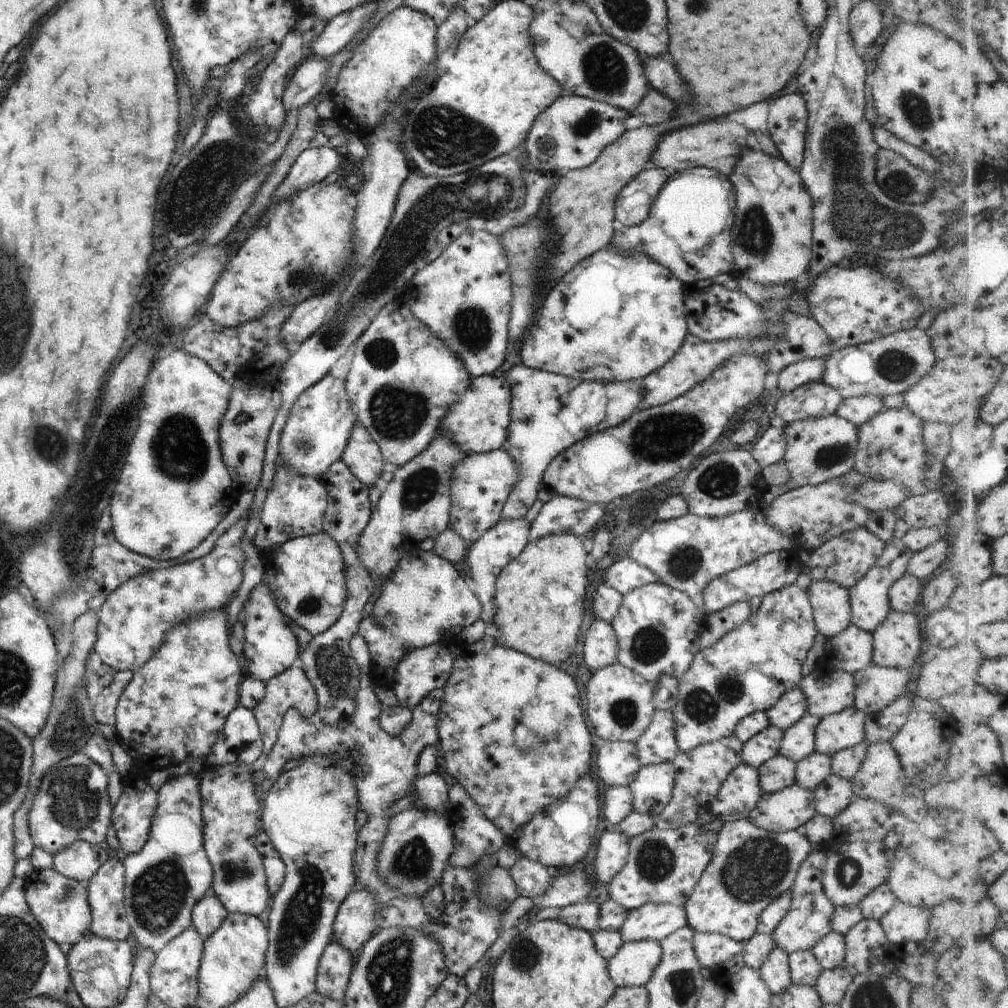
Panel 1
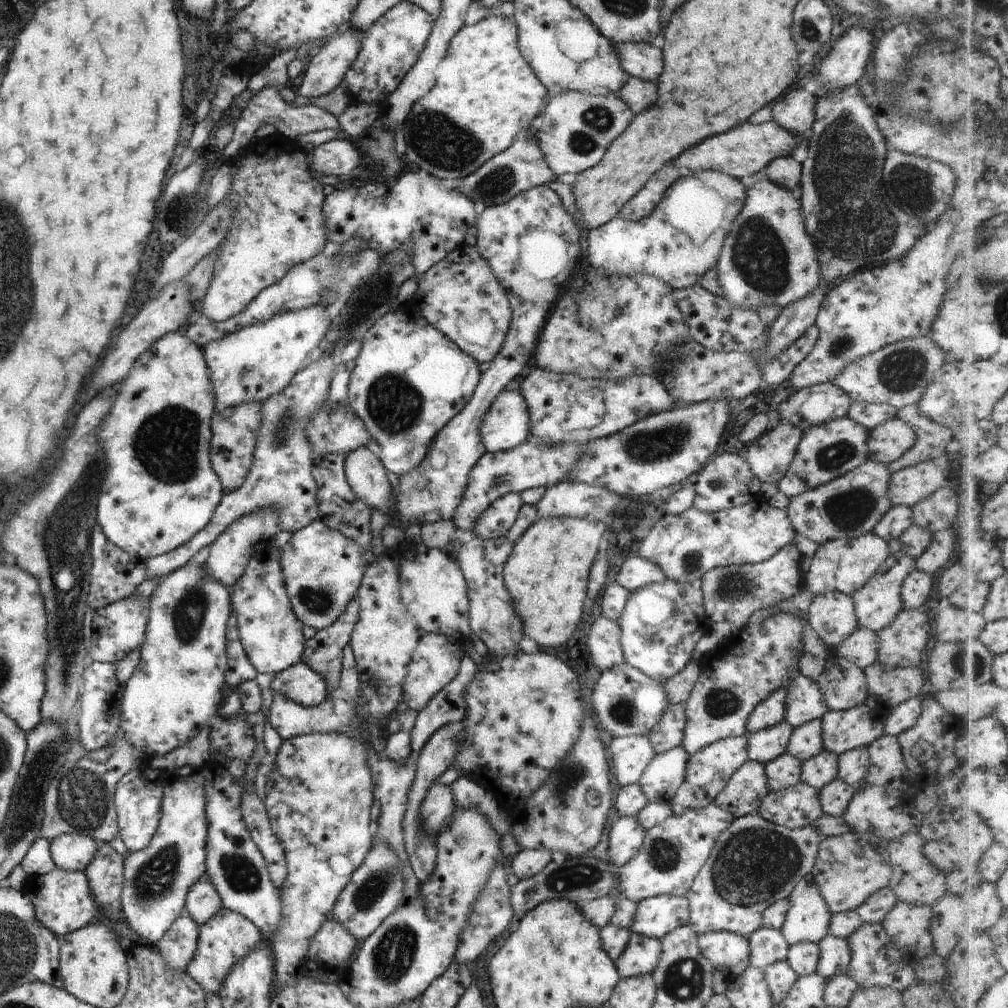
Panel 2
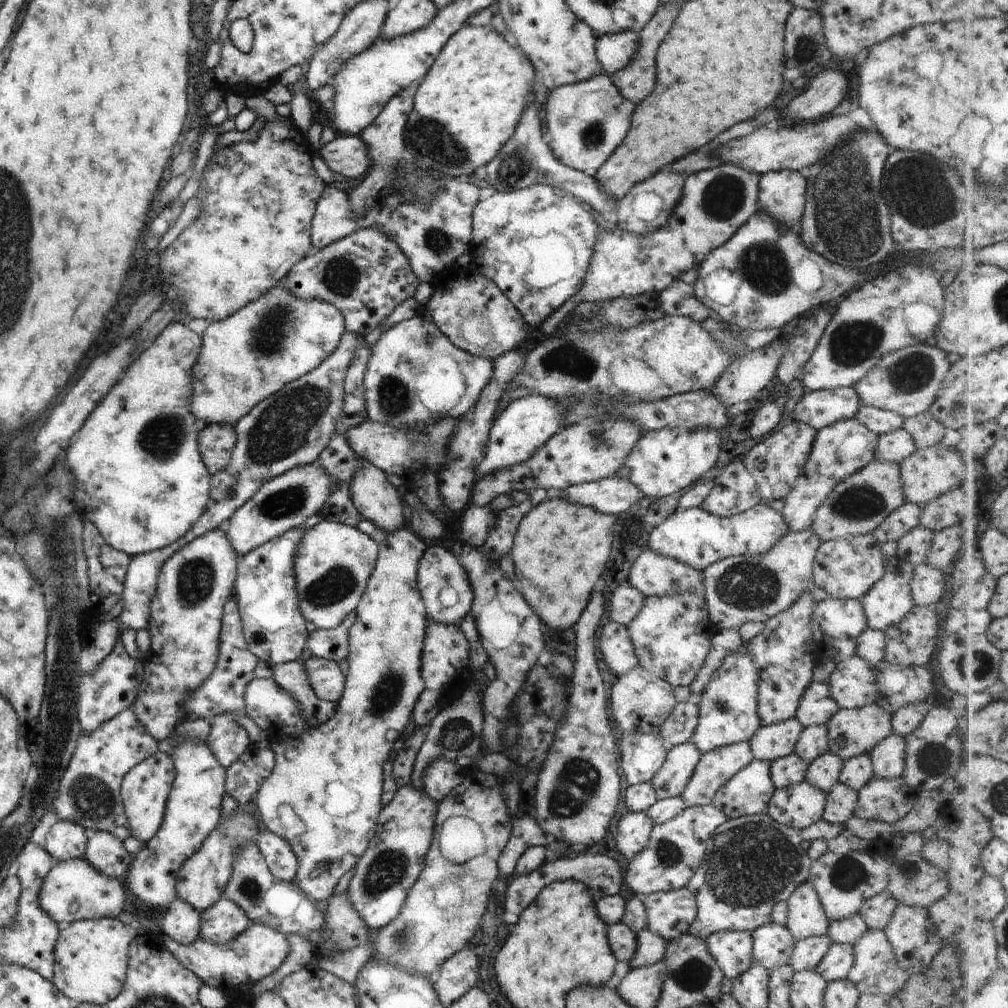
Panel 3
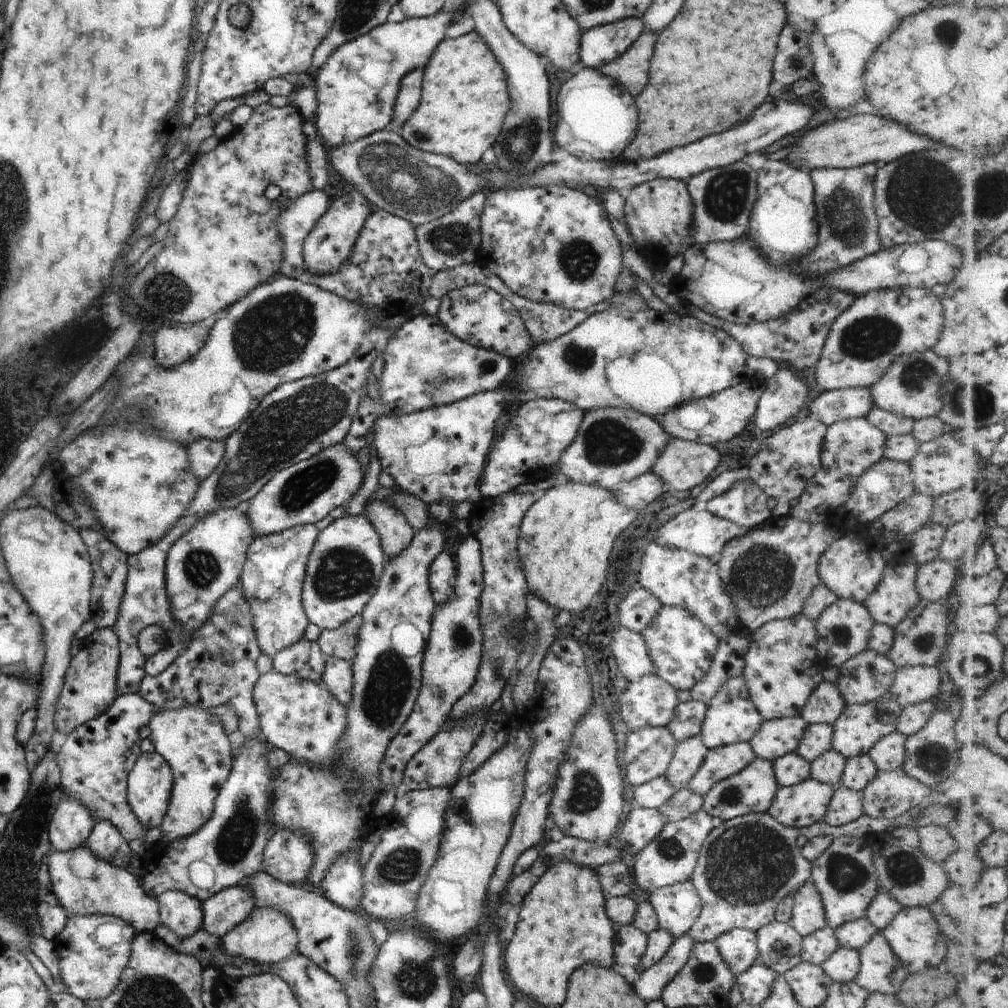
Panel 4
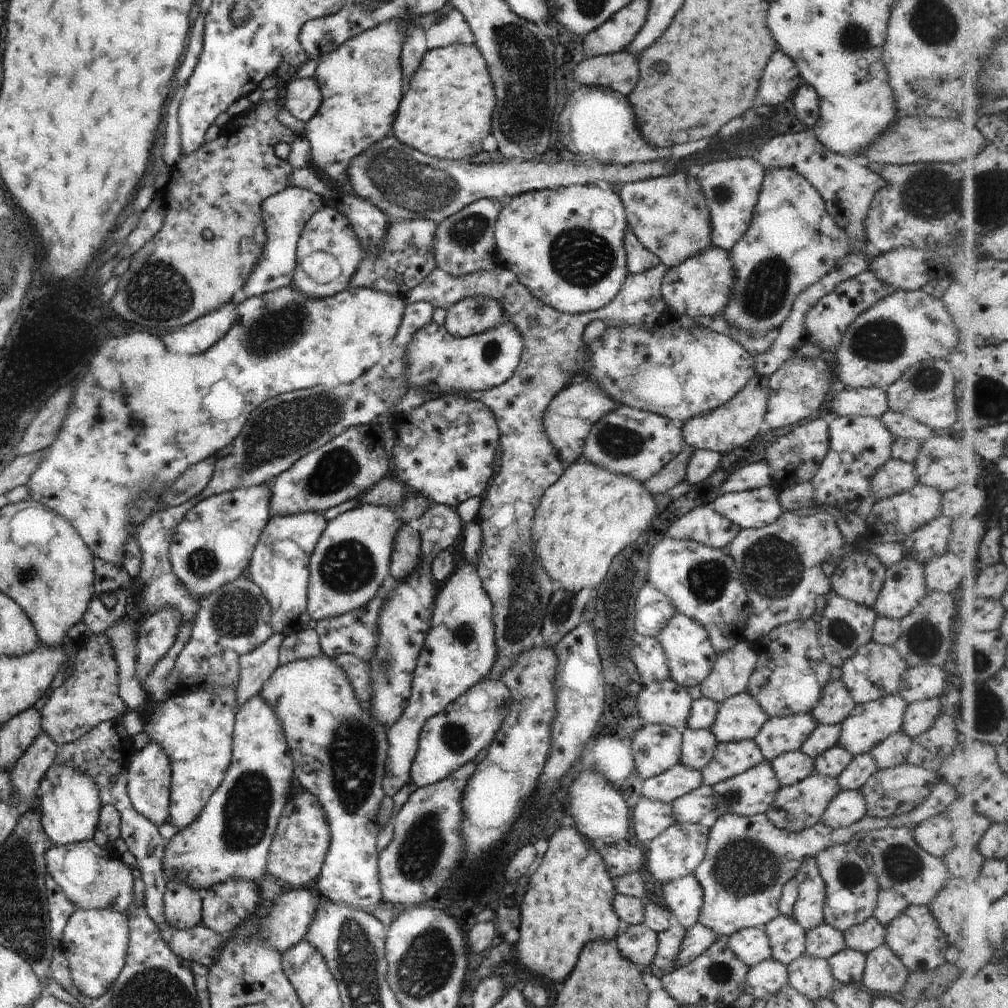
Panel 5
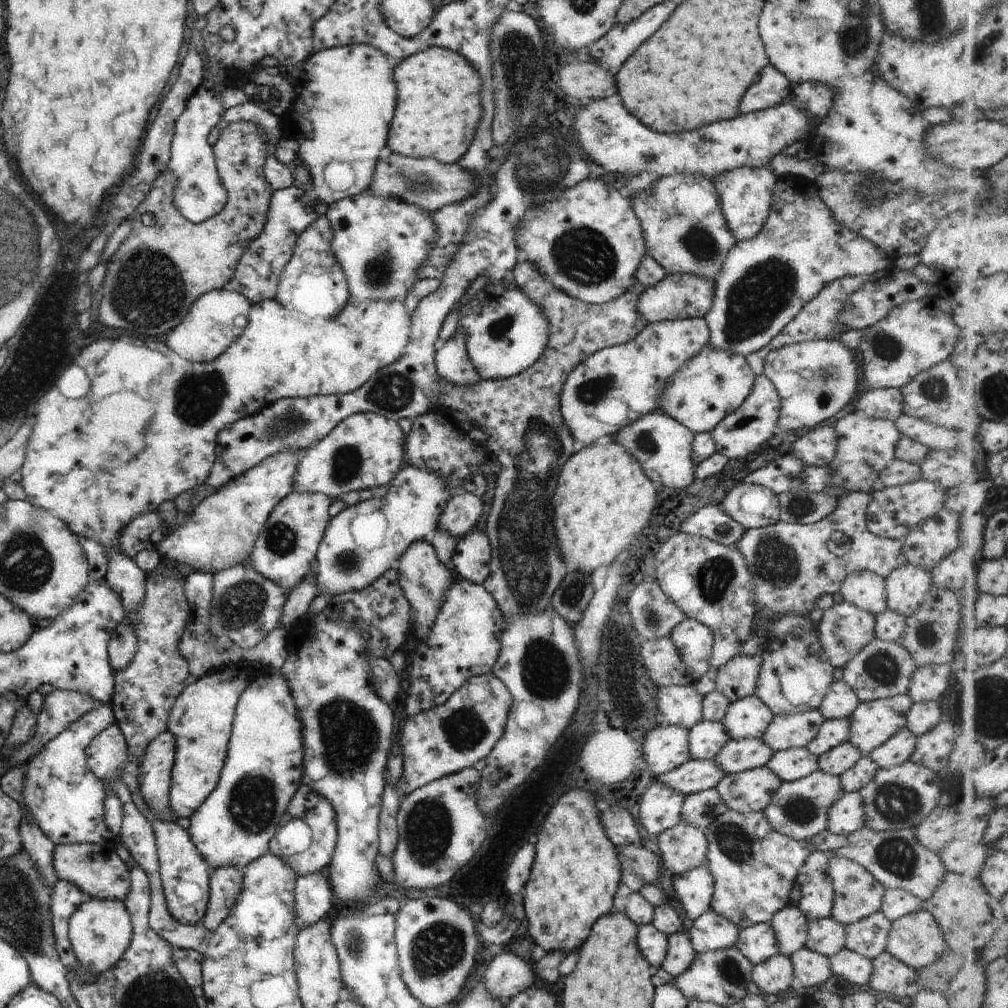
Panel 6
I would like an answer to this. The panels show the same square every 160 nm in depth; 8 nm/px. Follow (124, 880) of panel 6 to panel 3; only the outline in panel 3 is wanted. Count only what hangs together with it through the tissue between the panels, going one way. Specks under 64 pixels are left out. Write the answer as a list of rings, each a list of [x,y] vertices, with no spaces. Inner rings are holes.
[[[81,858],[58,861],[43,879],[40,906],[60,927],[82,920],[117,918],[124,910],[131,910],[132,896],[124,878],[108,878],[100,874],[90,862]]]

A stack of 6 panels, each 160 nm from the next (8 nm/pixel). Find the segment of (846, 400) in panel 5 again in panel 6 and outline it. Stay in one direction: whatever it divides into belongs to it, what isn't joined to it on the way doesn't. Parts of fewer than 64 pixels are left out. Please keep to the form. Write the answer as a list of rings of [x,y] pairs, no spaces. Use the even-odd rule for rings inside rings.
[[[870,389],[855,402],[856,411],[870,418],[894,421],[902,414],[902,394],[898,389]]]

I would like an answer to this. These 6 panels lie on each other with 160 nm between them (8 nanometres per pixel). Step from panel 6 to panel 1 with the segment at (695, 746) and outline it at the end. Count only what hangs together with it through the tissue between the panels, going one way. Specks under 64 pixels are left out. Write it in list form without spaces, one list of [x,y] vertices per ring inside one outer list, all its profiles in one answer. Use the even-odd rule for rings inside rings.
[[[671,763],[641,767],[629,786],[634,812],[641,815],[650,814],[652,818],[660,814],[670,802],[674,777]]]

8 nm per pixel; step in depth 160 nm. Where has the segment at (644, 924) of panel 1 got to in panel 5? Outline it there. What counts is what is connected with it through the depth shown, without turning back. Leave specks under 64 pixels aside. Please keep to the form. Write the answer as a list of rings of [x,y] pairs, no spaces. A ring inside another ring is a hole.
[[[694,874],[666,883],[662,888],[664,904],[685,931],[698,923],[703,906],[704,890]]]

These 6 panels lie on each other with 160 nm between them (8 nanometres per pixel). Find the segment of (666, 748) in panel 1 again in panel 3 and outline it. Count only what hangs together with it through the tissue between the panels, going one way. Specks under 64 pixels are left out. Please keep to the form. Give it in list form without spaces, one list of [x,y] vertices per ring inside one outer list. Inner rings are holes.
[[[696,700],[678,703],[674,706],[670,717],[666,718],[659,733],[668,750],[690,741],[698,725],[698,718],[699,709],[696,706]]]

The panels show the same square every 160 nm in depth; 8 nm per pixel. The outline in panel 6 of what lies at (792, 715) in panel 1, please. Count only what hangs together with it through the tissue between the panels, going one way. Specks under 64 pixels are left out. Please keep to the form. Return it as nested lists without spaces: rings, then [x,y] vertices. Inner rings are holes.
[[[843,681],[832,682],[826,690],[826,695],[819,709],[825,720],[849,719],[858,704],[858,698],[850,686],[847,686]]]

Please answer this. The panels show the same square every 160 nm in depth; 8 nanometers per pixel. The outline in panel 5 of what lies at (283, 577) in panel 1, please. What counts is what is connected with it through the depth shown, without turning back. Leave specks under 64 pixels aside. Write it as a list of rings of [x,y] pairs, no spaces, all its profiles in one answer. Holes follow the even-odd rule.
[[[404,485],[404,500],[396,508],[364,503],[328,521],[309,558],[309,618],[320,622],[369,604],[390,572],[389,560],[398,530],[408,526],[411,520],[422,518],[422,514],[426,514],[433,504],[422,492]]]

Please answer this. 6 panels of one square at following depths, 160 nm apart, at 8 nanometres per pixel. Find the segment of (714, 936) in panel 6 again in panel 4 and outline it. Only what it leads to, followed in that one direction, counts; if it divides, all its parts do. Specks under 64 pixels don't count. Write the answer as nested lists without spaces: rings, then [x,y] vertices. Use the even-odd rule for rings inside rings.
[[[684,934],[674,940],[672,947],[660,962],[650,969],[640,970],[640,978],[634,982],[634,992],[644,1000],[653,1002],[662,997],[664,988],[688,962],[696,942],[690,934]]]

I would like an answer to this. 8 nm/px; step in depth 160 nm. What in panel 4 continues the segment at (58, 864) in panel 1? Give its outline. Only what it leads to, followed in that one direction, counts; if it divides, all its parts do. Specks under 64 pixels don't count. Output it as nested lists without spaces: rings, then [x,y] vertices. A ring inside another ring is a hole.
[[[62,794],[48,824],[52,851],[67,852],[85,845],[94,826],[88,808],[76,798]]]

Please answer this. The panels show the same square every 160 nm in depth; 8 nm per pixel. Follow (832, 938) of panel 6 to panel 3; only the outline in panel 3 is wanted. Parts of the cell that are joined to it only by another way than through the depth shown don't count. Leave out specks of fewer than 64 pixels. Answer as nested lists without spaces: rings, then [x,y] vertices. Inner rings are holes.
[[[817,935],[796,941],[790,960],[791,968],[793,971],[816,969],[828,954],[832,944],[828,935]]]

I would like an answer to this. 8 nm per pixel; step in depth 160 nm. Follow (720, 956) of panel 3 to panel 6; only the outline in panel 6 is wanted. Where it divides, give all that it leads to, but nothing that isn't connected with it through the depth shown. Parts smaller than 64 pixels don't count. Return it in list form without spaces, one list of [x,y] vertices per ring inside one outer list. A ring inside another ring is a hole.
[[[770,922],[744,928],[738,934],[735,948],[743,956],[746,956],[753,965],[758,965],[780,955],[778,940]]]

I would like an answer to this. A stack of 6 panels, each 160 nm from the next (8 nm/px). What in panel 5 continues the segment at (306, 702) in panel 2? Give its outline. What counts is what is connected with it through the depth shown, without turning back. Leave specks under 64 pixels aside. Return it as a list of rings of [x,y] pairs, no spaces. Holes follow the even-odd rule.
[[[340,654],[334,660],[338,662],[338,666],[342,666],[342,670],[346,670],[344,674],[350,678],[350,684],[360,703],[370,702],[374,694],[372,684],[370,684],[370,676],[372,676],[370,664],[352,654]]]

